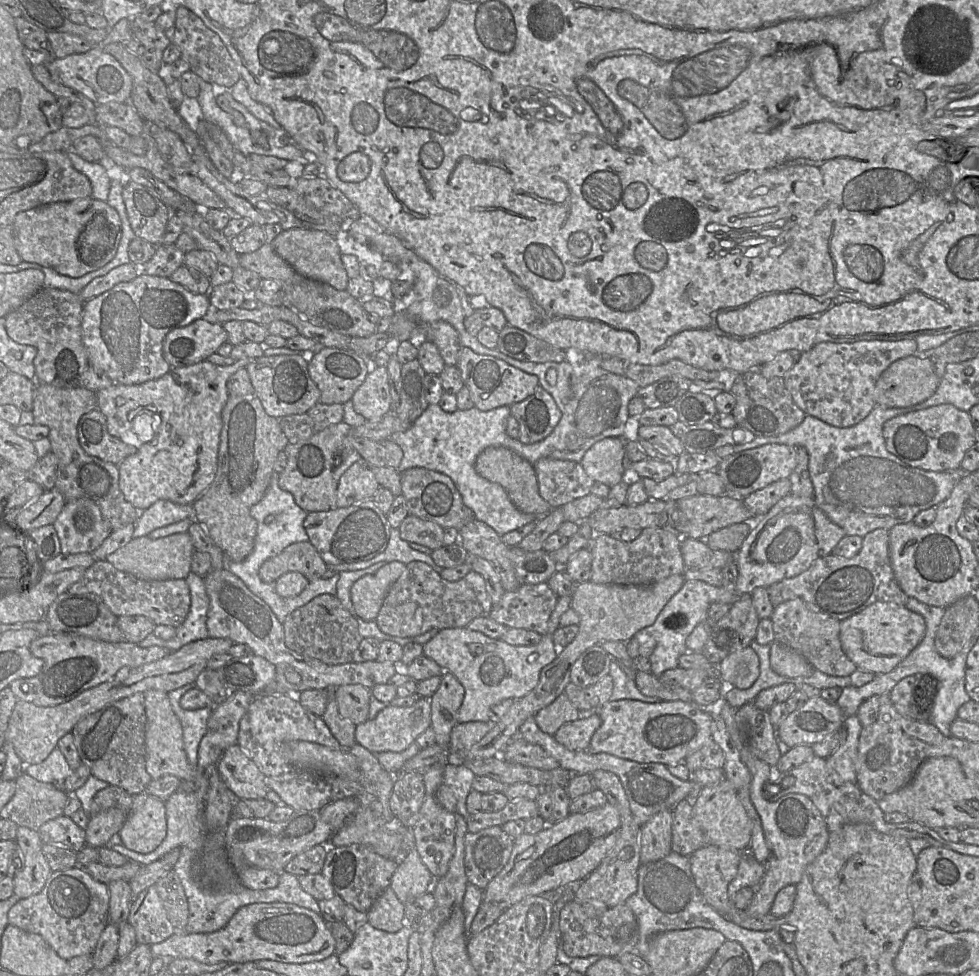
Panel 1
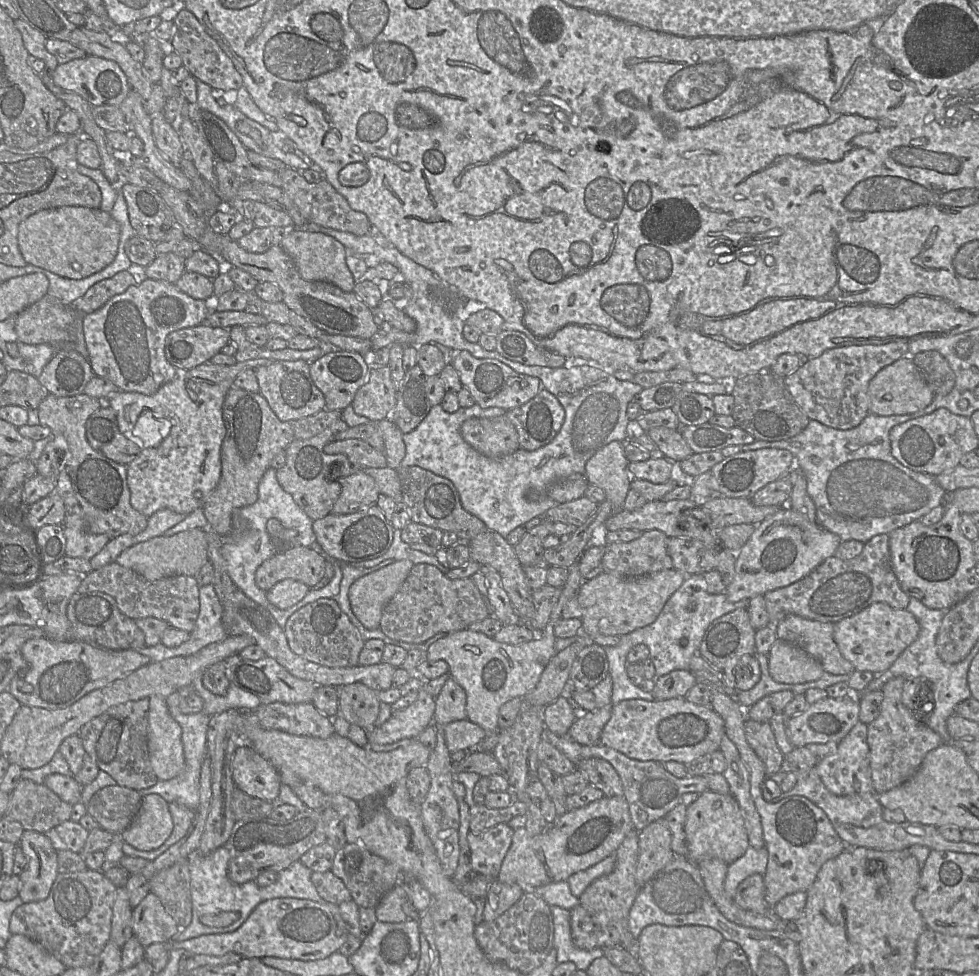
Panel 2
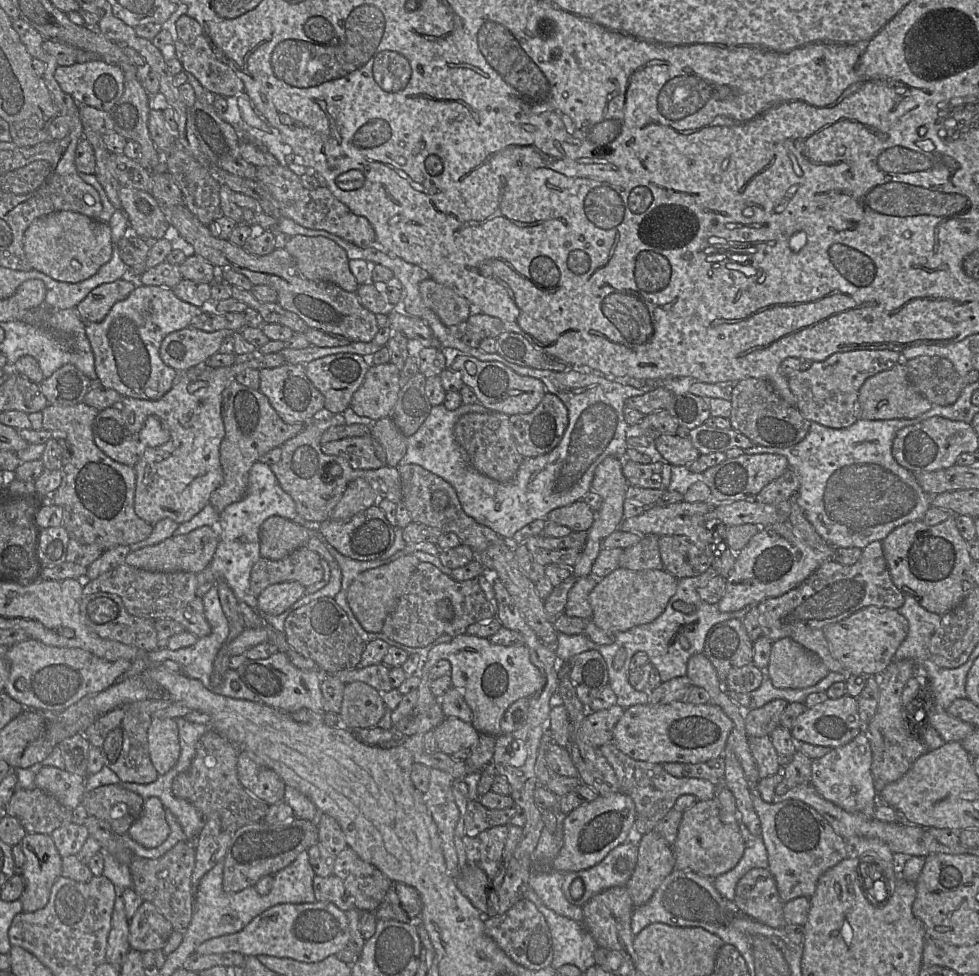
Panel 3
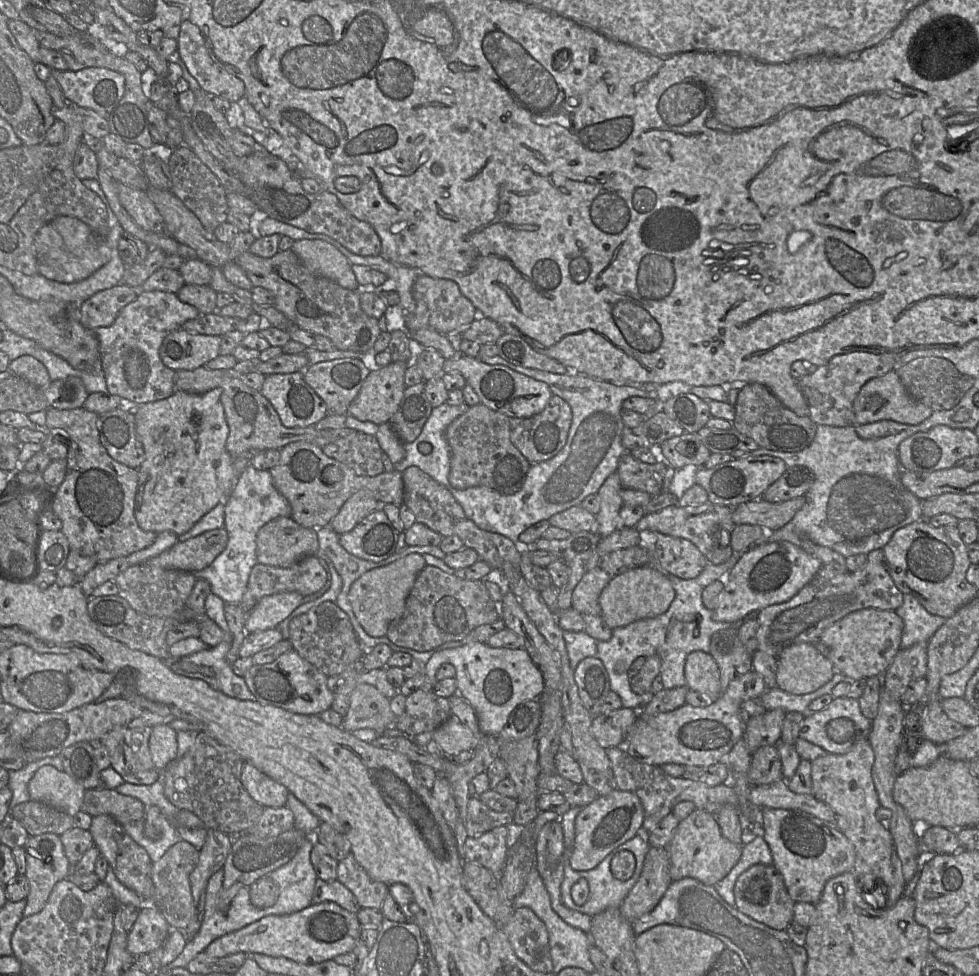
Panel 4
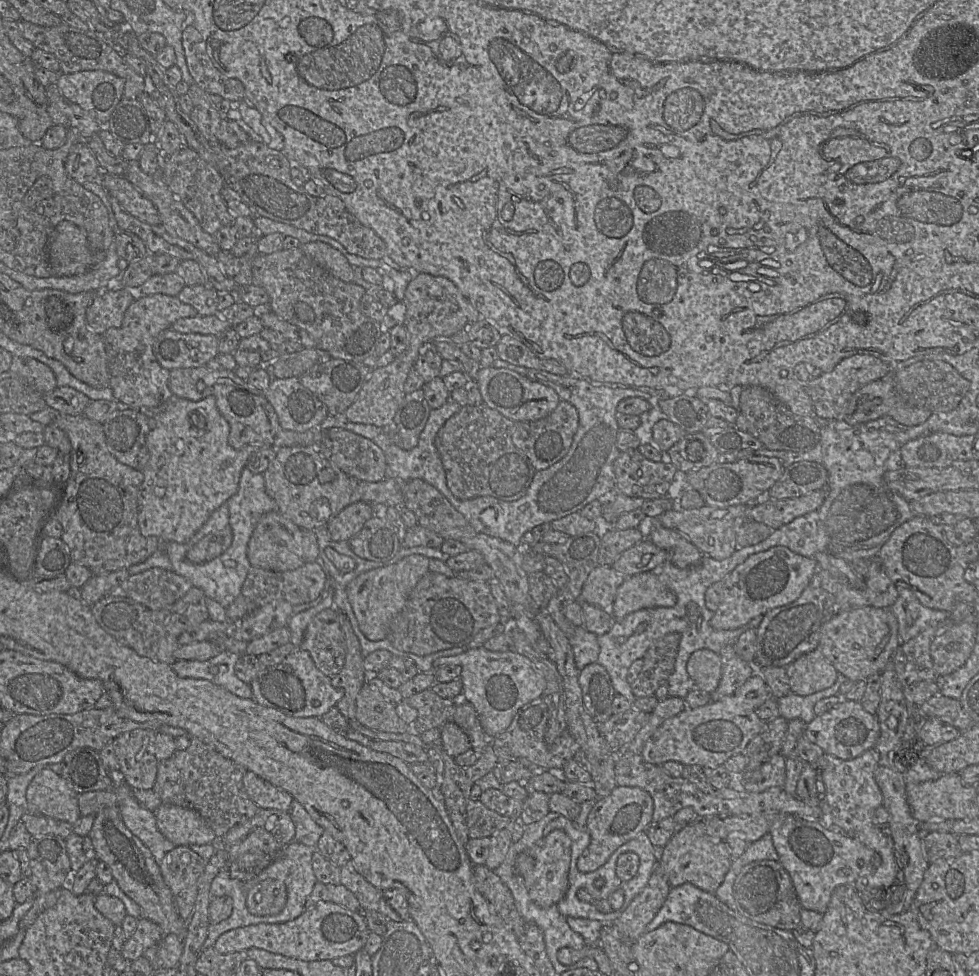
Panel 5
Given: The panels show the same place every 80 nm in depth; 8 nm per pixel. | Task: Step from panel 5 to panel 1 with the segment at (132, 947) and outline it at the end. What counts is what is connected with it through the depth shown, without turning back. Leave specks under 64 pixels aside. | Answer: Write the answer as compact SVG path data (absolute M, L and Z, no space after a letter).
M156 885L146 888L135 897L128 922L134 928L139 944L161 943L177 931L169 920Z

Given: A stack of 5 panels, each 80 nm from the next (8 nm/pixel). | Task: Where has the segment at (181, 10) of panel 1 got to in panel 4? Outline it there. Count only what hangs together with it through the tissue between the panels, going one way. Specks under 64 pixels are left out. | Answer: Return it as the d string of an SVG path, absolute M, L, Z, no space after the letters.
M190 20L180 24L177 50L189 73L207 94L229 102L244 96L244 82L213 61L199 27Z

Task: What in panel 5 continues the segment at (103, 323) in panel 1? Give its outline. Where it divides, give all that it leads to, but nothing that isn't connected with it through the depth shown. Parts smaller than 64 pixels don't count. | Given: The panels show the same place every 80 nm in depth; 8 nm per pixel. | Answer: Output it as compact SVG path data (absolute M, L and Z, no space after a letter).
M145 295L135 300L125 311L122 325L109 328L102 335L108 357L109 387L115 399L139 410L158 410L173 395L169 387L170 370L157 360L153 346L159 334L181 318L196 317L195 308L181 302L177 296Z

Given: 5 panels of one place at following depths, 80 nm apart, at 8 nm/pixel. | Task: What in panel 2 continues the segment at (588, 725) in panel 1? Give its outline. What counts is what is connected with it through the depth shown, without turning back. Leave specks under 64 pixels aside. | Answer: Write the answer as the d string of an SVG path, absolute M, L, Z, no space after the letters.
M612 705L601 709L580 712L571 725L567 737L581 745L599 744L602 730L611 717Z

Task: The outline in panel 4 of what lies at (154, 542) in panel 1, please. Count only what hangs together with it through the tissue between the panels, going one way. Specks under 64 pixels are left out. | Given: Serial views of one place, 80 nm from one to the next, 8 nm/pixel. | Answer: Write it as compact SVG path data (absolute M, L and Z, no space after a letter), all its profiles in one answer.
M224 527L213 529L188 540L178 541L143 564L171 570L198 571L208 567L227 543L227 530Z

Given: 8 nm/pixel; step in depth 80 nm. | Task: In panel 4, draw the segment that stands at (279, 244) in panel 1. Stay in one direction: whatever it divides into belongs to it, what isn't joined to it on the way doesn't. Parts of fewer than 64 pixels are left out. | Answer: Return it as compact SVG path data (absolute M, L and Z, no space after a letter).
M318 239L296 240L290 250L310 272L328 278L349 290L362 289L352 271L352 264L328 242Z

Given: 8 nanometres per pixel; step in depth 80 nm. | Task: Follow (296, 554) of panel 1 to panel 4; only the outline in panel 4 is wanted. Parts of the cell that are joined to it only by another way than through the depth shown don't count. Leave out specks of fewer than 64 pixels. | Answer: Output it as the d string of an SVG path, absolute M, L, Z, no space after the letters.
M315 555L306 556L289 567L257 563L253 566L239 606L249 612L264 596L281 592L298 592L303 596L320 590L326 571Z

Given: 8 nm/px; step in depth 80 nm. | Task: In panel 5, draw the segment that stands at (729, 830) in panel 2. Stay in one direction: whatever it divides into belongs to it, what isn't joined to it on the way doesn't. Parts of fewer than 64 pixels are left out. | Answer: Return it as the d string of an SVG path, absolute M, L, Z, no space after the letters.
M699 817L688 825L679 827L669 842L659 850L659 863L665 870L671 888L685 883L715 894L731 868L733 858L725 841L705 832Z

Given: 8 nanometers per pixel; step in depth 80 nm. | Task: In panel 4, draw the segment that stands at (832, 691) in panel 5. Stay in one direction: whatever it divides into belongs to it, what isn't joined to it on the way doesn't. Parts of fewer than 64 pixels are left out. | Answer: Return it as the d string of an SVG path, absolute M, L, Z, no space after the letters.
M835 671L833 678L817 689L816 691L804 694L804 695L793 695L787 692L784 692L777 687L768 688L760 697L760 701L765 707L765 709L773 710L773 709L782 709L786 713L789 712L799 712L808 714L809 704L824 695L830 694L832 689L839 683L850 681L843 674Z

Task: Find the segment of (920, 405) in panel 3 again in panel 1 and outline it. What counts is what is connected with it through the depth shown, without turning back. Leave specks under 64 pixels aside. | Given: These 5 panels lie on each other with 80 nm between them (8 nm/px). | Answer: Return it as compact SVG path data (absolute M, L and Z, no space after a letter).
M911 355L893 362L878 378L876 406L904 408L928 399L940 378L930 359Z

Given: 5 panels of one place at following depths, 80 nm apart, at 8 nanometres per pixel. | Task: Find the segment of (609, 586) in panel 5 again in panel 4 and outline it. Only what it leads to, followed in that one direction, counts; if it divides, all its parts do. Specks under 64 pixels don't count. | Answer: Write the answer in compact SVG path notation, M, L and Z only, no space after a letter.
M599 566L587 571L573 591L572 608L582 615L601 615L599 597L611 579Z

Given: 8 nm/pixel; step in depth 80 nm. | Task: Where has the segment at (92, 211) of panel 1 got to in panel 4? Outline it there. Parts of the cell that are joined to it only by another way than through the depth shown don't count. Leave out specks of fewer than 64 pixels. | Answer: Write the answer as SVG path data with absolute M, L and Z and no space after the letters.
M58 216L38 230L34 237L38 273L60 283L79 282L105 265L111 259L111 249L105 238L95 234L81 220Z

